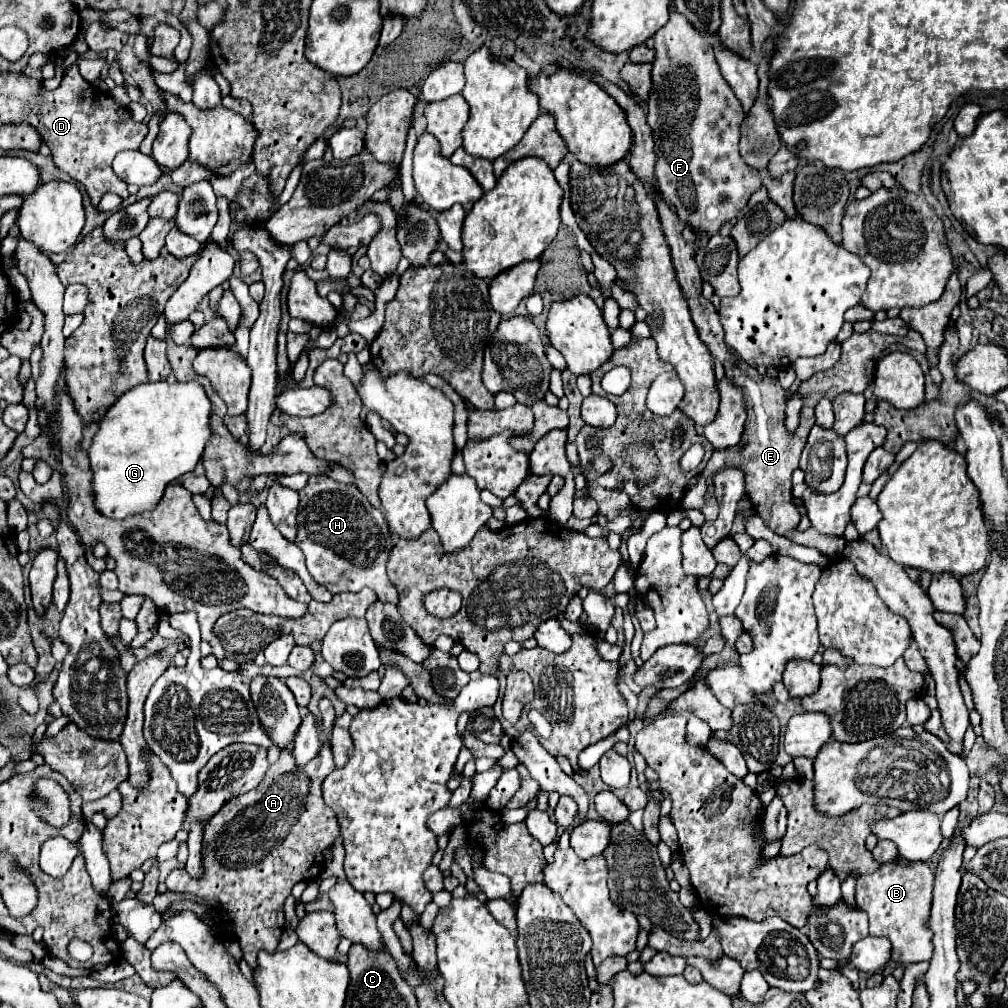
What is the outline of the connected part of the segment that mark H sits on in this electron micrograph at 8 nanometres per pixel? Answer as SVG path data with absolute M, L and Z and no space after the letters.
M311 476L307 486L299 492L299 512L297 512L297 536L295 544L305 554L305 564L309 574L317 584L325 586L331 594L339 592L359 592L361 588L375 590L381 602L397 604L397 590L389 582L385 564L393 548L389 524L381 510L373 508L367 498L353 484L339 484L327 476Z

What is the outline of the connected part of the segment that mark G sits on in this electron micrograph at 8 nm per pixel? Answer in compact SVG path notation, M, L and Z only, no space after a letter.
M145 382L131 390L127 390L105 414L101 420L99 432L93 438L93 446L89 450L89 460L93 468L93 492L95 506L101 514L109 518L125 518L131 514L141 514L145 510L153 510L157 500L163 496L167 484L175 482L179 476L191 472L205 444L211 438L211 400L205 394L205 388L199 382Z

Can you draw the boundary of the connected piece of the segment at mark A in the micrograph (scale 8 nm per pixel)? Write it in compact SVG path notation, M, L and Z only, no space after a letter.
M327 740L317 756L307 762L305 766L299 766L295 762L295 756L291 748L283 748L279 760L269 766L263 782L237 798L231 798L207 824L203 832L203 876L201 878L189 878L185 868L175 868L167 876L167 888L171 892L189 892L205 902L217 902L219 910L223 912L223 920L219 924L221 934L231 934L225 938L235 938L241 944L241 950L247 954L247 964L257 970L257 954L259 950L275 952L281 934L285 930L285 914L283 914L283 902L291 894L291 888L299 880L315 880L323 866L323 850L335 842L339 832L337 816L329 806L325 806L321 788L323 780L335 770L333 764L333 752L331 742Z

